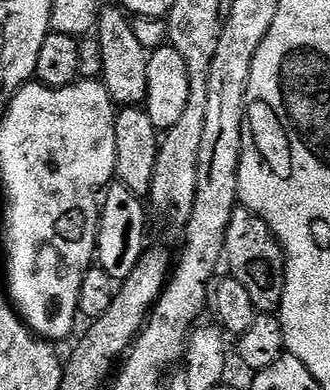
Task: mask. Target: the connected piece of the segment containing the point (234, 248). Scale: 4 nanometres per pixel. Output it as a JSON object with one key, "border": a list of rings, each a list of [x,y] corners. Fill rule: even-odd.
{"border":[[[244,207],[233,210],[225,236],[223,261],[226,266],[229,264],[228,276],[243,283],[258,313],[276,314],[280,310],[285,282],[285,255],[264,219]]]}

